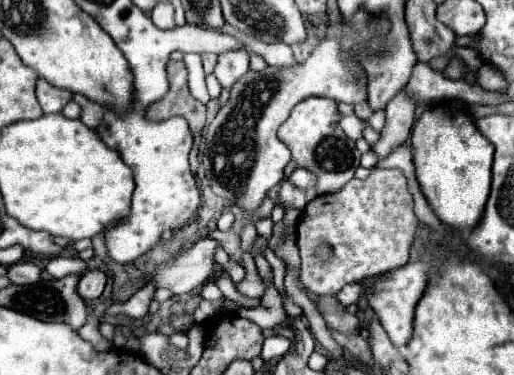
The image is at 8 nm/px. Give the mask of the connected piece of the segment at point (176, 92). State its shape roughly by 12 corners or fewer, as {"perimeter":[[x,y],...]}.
{"perimeter":[[167,62],[169,92],[147,112],[153,120],[183,116],[193,138],[205,106],[187,88],[185,62]]}

